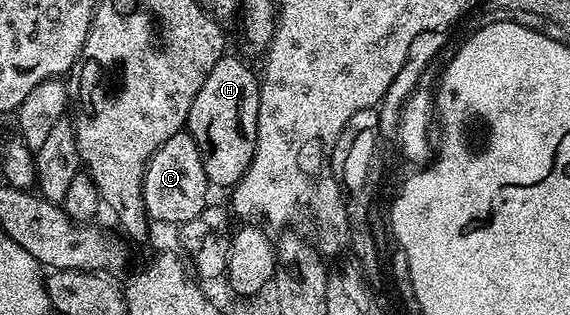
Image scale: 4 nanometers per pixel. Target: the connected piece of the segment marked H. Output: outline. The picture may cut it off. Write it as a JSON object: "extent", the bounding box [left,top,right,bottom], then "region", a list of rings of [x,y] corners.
{"extent":[185,54,259,190],"region":[[[223,54],[220,62],[202,80],[198,93],[186,116],[185,127],[200,150],[204,174],[211,185],[219,184],[226,190],[233,189],[254,157],[256,126],[258,125],[259,77],[242,60]]]}

